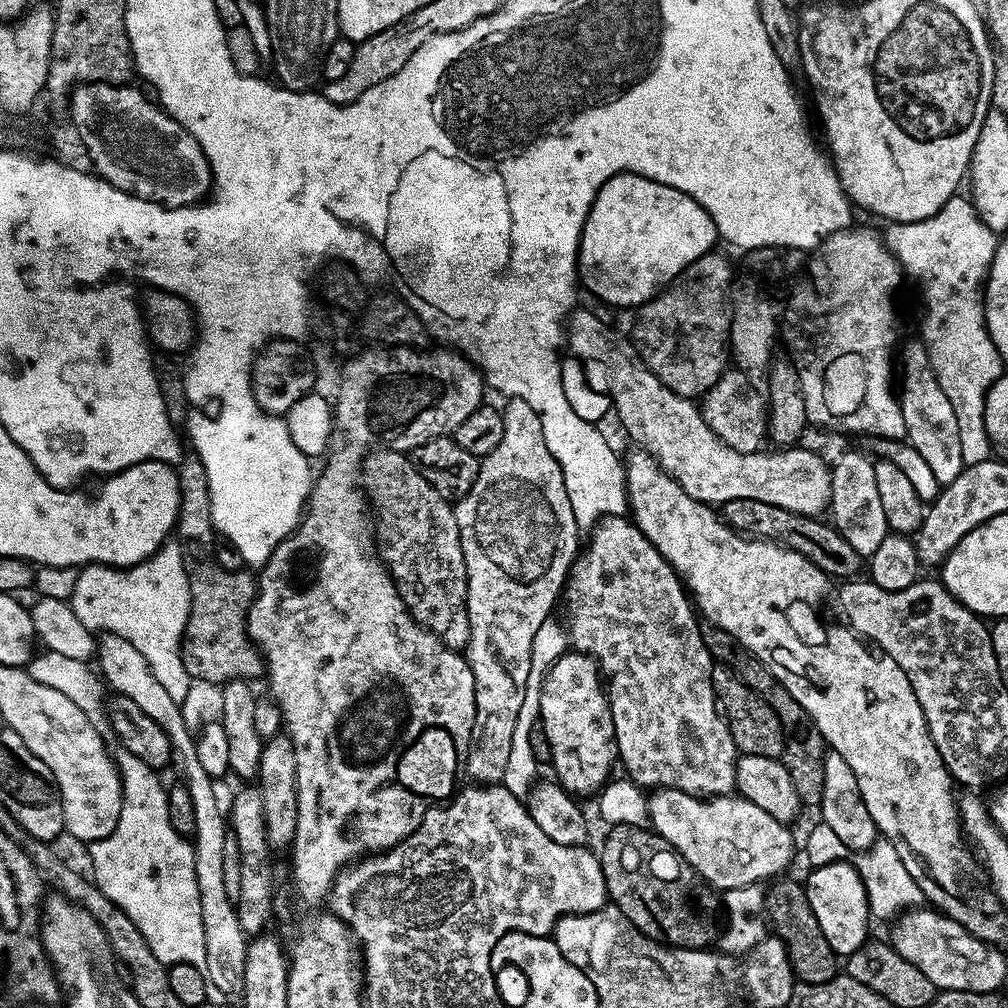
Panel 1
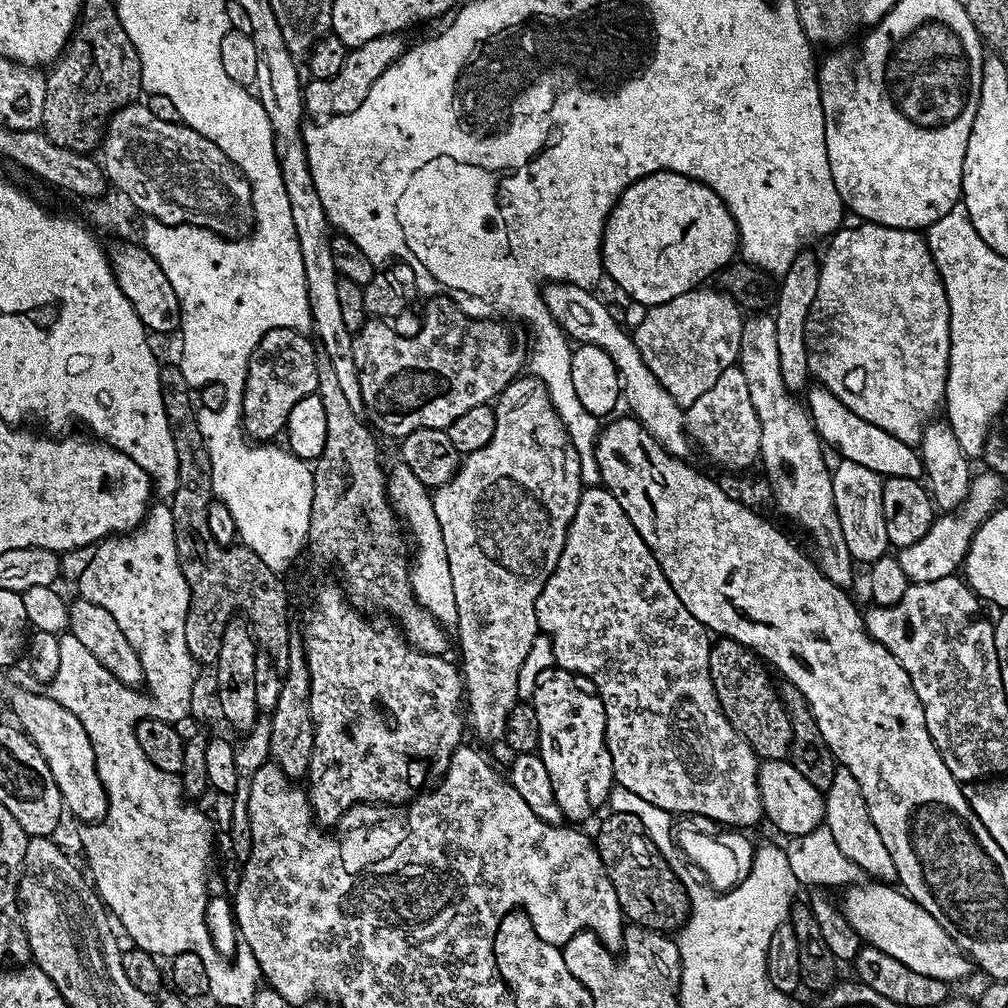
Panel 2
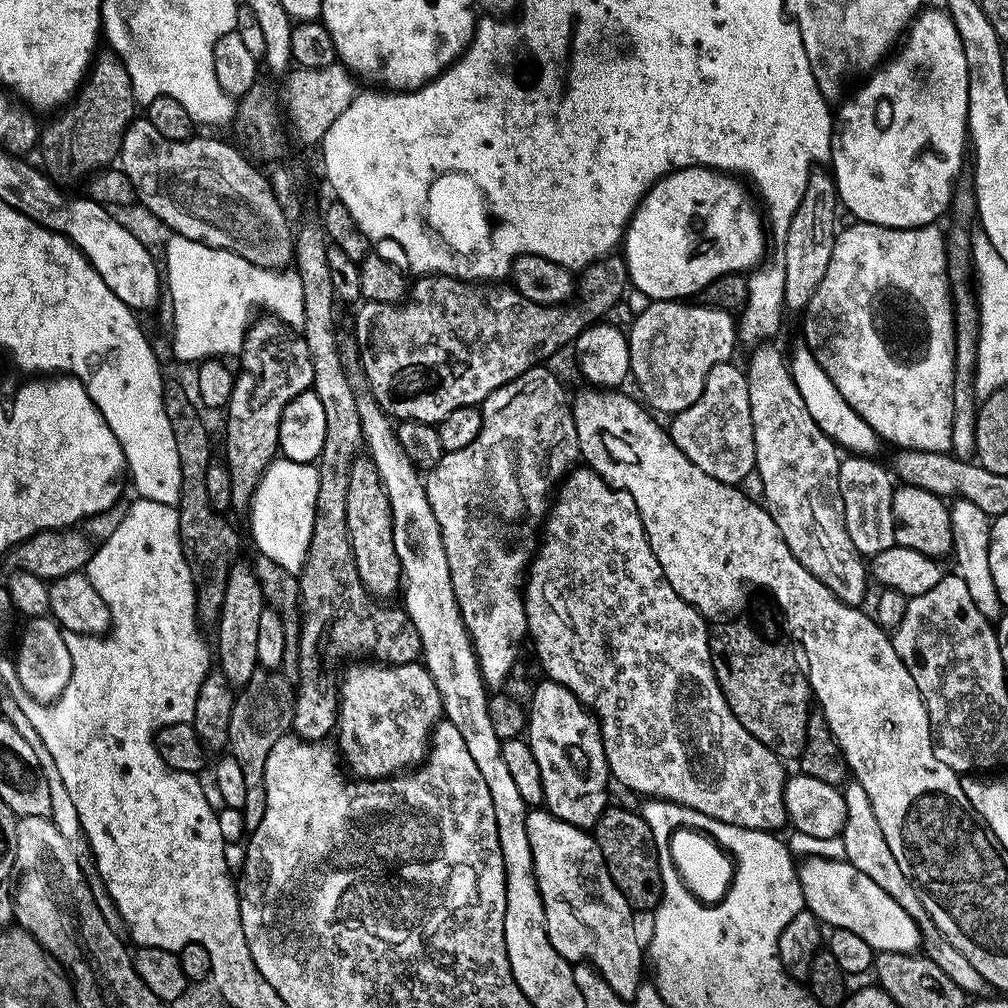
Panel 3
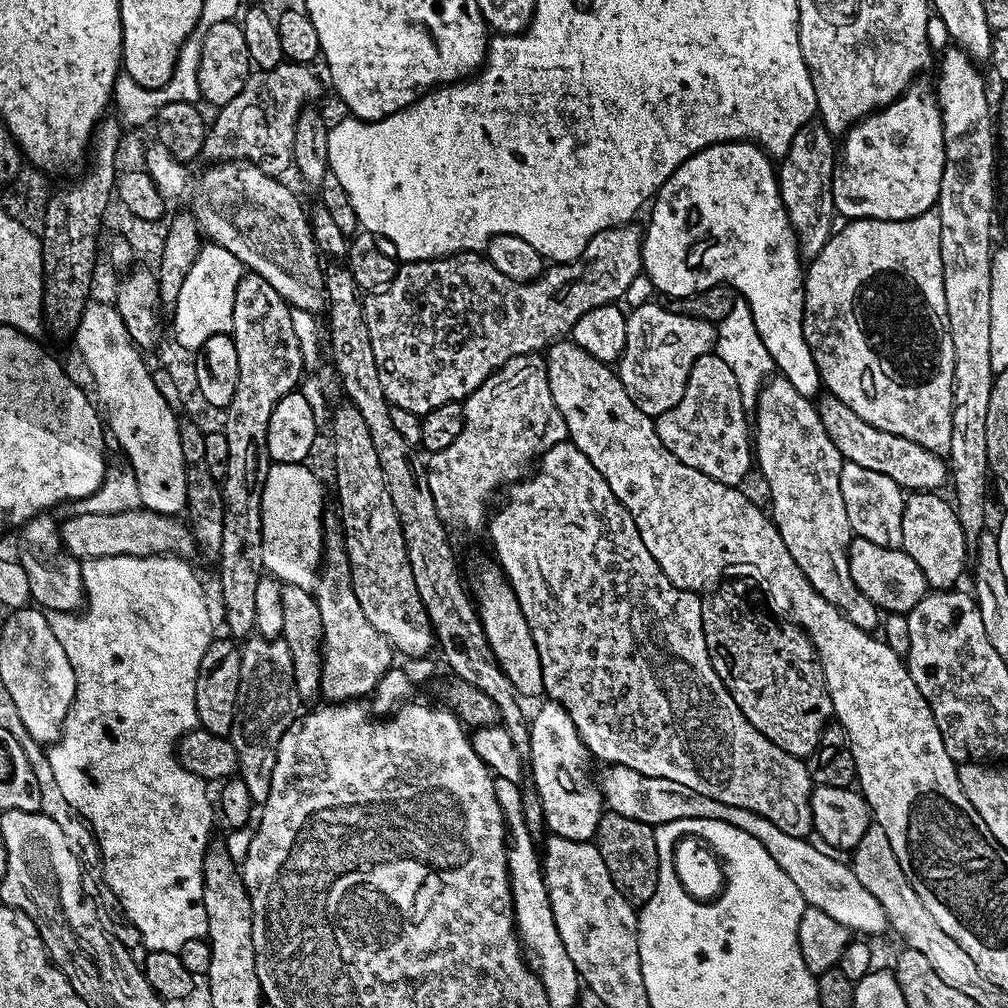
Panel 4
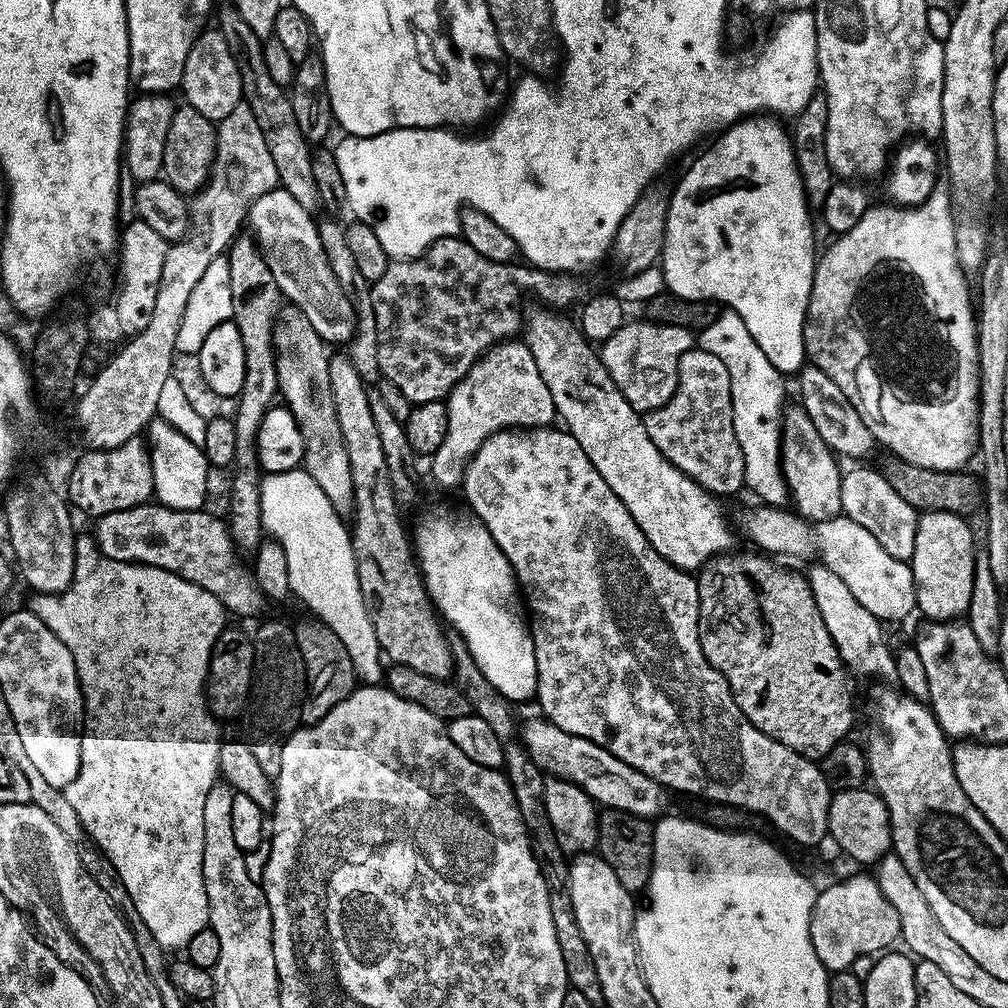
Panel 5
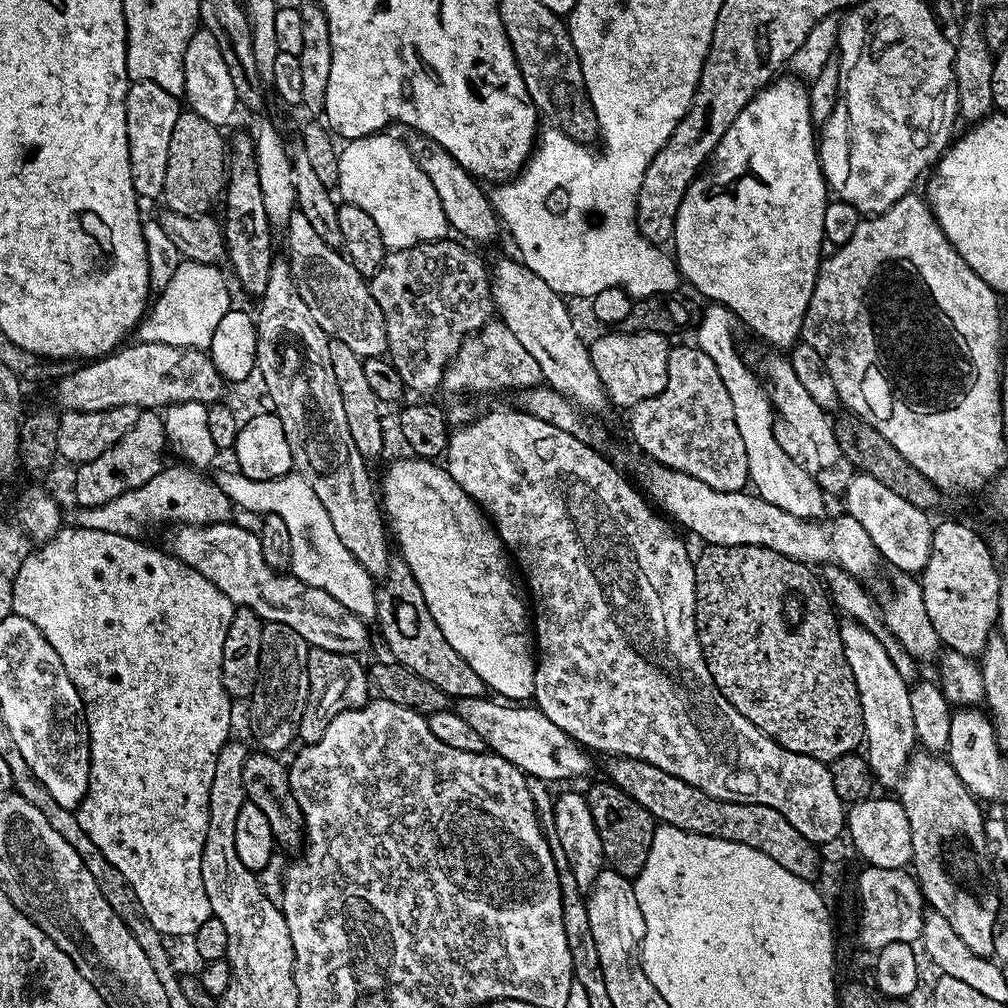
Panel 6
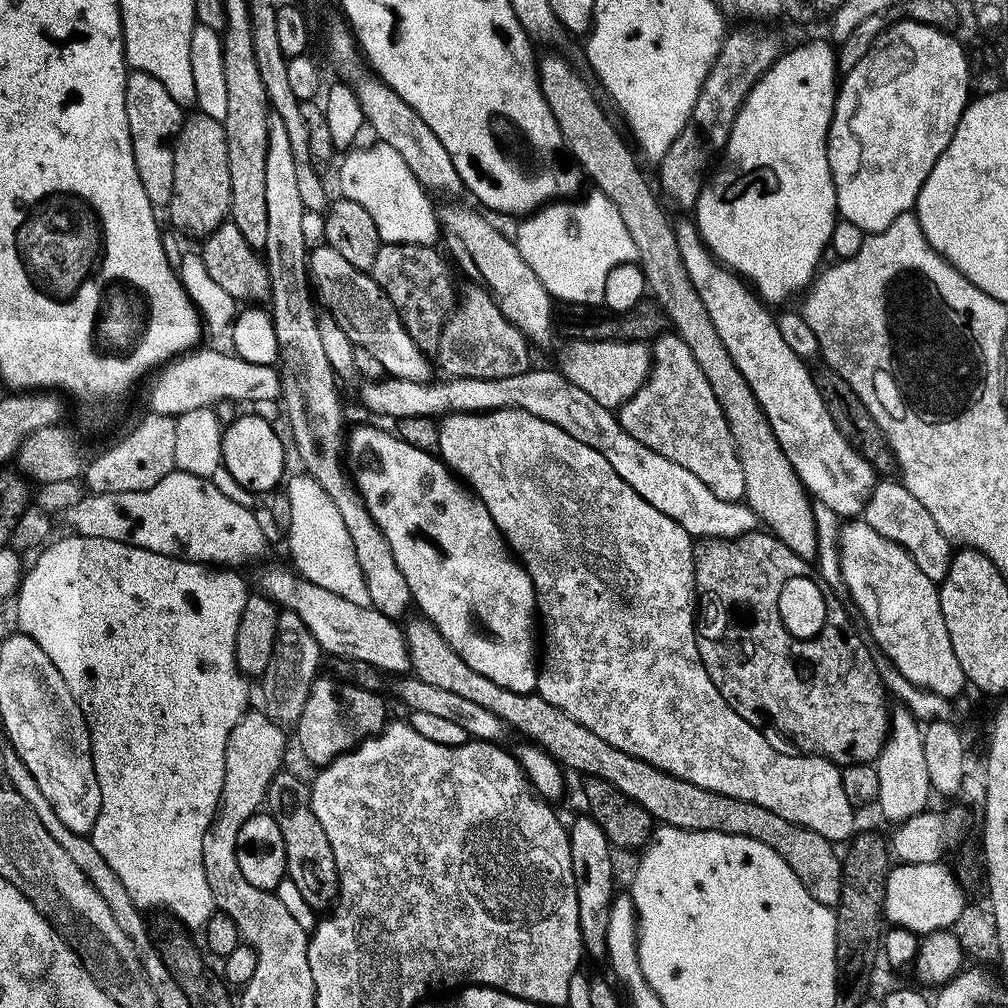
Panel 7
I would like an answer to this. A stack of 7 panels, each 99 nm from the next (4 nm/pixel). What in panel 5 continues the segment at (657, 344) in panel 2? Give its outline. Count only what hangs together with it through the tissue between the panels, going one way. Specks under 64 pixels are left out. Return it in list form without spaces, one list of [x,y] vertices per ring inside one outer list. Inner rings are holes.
[[[641,318],[626,322],[610,338],[599,345],[600,360],[606,366],[610,378],[630,402],[634,411],[647,414],[661,408],[674,394],[678,386],[678,366],[682,354],[694,346],[694,333],[682,326],[655,324],[653,320]]]

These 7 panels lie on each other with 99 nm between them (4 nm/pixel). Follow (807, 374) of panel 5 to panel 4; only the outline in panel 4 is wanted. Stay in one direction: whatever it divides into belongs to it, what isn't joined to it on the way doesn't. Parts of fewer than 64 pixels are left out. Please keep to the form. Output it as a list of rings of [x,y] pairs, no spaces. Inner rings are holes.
[[[831,394],[825,396],[817,403],[817,412],[823,428],[830,435],[834,446],[847,463],[862,466],[863,469],[877,471],[898,485],[902,490],[913,491],[939,491],[944,484],[947,485],[950,470],[947,461],[936,452],[926,450],[910,439],[900,435],[890,434],[889,431],[878,430],[860,418],[845,403]]]

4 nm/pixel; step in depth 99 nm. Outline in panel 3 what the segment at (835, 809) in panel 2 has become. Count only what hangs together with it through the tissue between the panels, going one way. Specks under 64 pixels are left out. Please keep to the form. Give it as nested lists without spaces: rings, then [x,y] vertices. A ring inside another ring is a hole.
[[[848,782],[843,785],[842,791],[846,802],[846,822],[842,833],[843,859],[858,870],[862,870],[862,874],[866,874],[873,882],[878,882],[878,886],[882,886],[882,890],[886,890],[886,894],[890,894],[890,898],[894,898],[894,902],[898,902],[898,906],[902,906],[902,910],[906,910],[906,914],[910,914],[910,918],[914,918],[914,922],[920,927],[923,951],[928,959],[939,966],[942,974],[946,974],[946,978],[950,978],[950,982],[957,984],[969,997],[987,997],[990,986],[986,982],[986,978],[982,978],[982,974],[978,974],[978,970],[974,970],[974,966],[970,966],[970,962],[966,962],[962,953],[936,929],[936,924],[930,918],[930,914],[926,914],[910,878],[906,878],[906,874],[902,874],[902,866],[898,866],[898,858],[894,858],[894,854],[890,854],[890,845],[886,842],[886,834],[882,834],[882,826],[878,826],[878,818],[874,818],[874,810],[870,806],[870,798],[866,795],[866,790],[862,790],[860,784]]]

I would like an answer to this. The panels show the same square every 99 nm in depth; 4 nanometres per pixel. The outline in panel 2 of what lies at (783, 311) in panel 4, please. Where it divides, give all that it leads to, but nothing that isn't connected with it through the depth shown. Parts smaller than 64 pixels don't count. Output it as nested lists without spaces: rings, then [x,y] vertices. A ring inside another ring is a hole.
[[[655,172],[635,180],[612,207],[602,242],[604,271],[607,279],[612,279],[630,299],[643,306],[661,304],[703,285],[707,281],[704,279],[714,275],[719,268],[727,269],[737,255],[739,242],[736,220],[714,190],[677,172]],[[823,386],[815,387],[809,387],[806,392],[808,415],[811,416],[812,424],[821,441],[831,451],[833,448],[840,460],[858,462],[858,466],[866,466],[866,470],[874,470],[882,478],[893,476],[920,480],[923,477],[924,462],[913,445],[902,442],[902,438],[874,426],[874,422],[858,418],[858,414],[854,414],[854,410],[850,410],[830,390]]]

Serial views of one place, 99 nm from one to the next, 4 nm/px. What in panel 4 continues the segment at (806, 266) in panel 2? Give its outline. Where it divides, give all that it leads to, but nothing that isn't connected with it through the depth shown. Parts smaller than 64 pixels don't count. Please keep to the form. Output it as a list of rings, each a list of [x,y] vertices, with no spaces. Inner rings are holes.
[[[813,122],[803,127],[794,136],[788,155],[783,159],[778,170],[780,196],[795,230],[796,244],[801,257],[808,262],[817,257],[832,237],[838,213],[834,206],[834,174],[838,163],[838,144],[833,133],[823,123]]]

